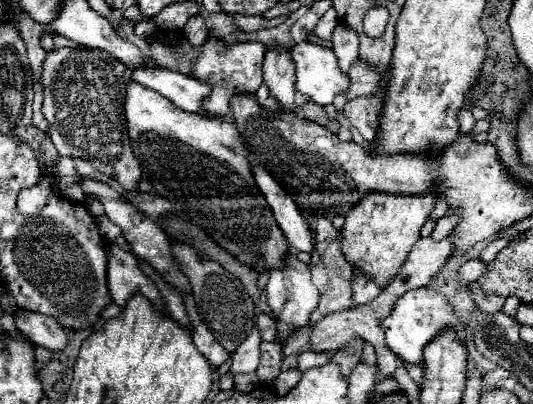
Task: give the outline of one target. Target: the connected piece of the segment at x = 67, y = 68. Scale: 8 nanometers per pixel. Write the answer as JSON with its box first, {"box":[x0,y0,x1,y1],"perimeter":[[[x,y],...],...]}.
{"box":[42,47,142,191],"perimeter":[[[62,47],[46,55],[44,61],[44,107],[42,113],[50,123],[48,137],[60,155],[80,157],[110,179],[116,179],[124,191],[138,191],[142,169],[132,153],[126,119],[124,91],[126,67],[100,49]]]}

